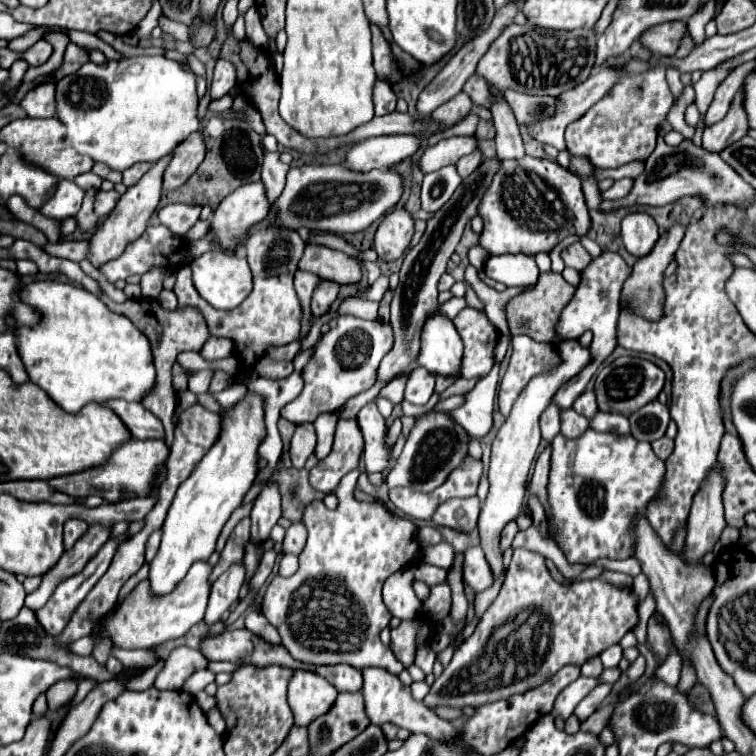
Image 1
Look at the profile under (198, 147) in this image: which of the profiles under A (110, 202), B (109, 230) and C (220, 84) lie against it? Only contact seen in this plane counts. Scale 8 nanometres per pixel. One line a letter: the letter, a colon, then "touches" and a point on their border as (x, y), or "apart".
A: apart
B: touches (164, 170)
C: apart

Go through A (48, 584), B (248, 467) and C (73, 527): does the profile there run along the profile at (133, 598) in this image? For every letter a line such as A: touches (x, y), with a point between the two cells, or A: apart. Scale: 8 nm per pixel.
A: apart
B: touches (177, 583)
C: apart

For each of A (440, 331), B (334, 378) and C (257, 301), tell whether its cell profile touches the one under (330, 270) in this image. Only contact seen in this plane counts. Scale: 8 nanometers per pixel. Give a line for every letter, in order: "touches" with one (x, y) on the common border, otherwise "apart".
A: apart
B: apart
C: touches (301, 256)

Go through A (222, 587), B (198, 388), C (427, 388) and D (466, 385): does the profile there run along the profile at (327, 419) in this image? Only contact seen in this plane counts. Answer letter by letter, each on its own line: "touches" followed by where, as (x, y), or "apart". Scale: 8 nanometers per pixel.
A: apart
B: apart
C: apart
D: apart

